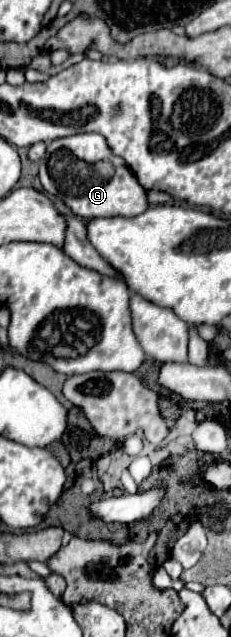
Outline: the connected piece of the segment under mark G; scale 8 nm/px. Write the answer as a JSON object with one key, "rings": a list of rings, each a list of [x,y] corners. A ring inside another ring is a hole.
{"rings":[[[98,133],[54,139],[40,159],[40,183],[46,193],[60,199],[74,215],[84,219],[114,215],[134,217],[148,207],[146,191],[138,179],[134,179],[134,173],[110,151],[110,147],[106,147],[106,139]],[[78,159],[84,163],[78,163]]]}

